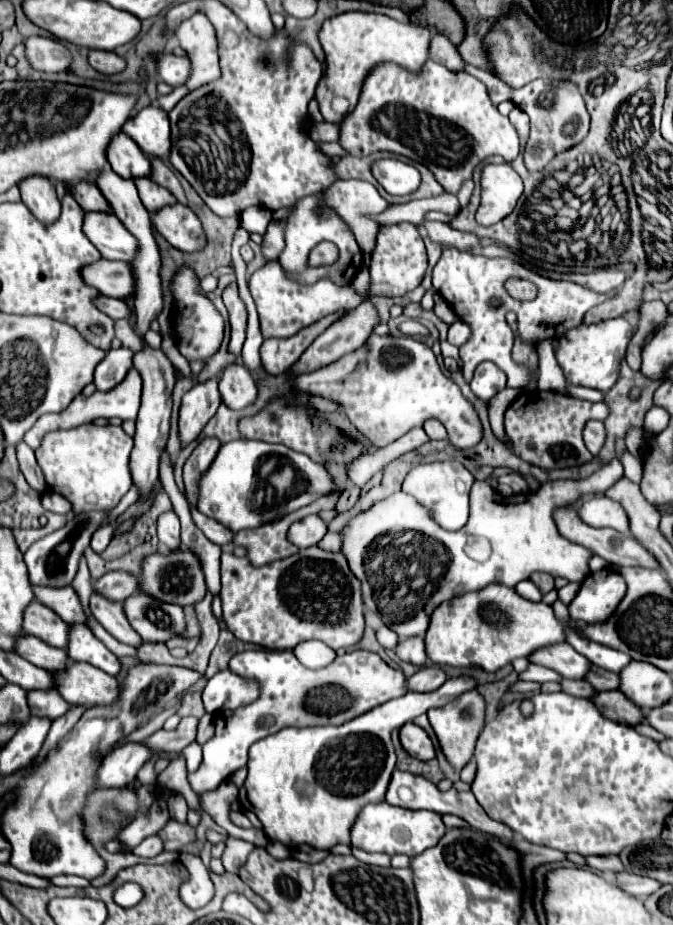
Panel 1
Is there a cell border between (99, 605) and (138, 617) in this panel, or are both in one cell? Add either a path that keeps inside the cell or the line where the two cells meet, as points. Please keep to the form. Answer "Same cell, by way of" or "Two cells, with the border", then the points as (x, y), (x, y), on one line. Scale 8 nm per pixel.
Two cells, with the border (124, 603), (125, 614), (128, 616), (129, 624), (142, 636), (142, 639), (144, 639), (144, 643)

